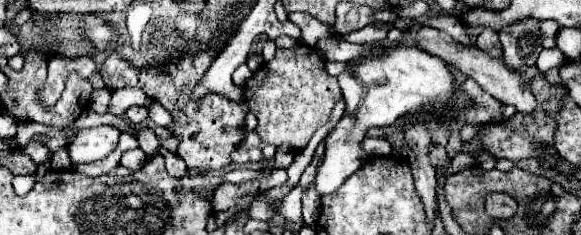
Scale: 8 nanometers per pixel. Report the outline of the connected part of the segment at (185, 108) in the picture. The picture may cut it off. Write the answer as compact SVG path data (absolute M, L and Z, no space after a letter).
M201 50L197 54L183 54L177 60L169 60L163 66L149 66L149 68L135 68L131 62L123 60L117 54L107 56L101 66L101 78L109 90L117 88L141 88L153 100L157 100L169 114L173 122L167 126L171 134L179 138L177 156L185 160L187 168L195 168L199 174L207 170L221 170L231 164L231 152L243 142L245 138L245 116L249 112L245 102L235 102L219 94L205 94L201 98L191 98L193 88L201 82L203 74L217 58L215 50Z

